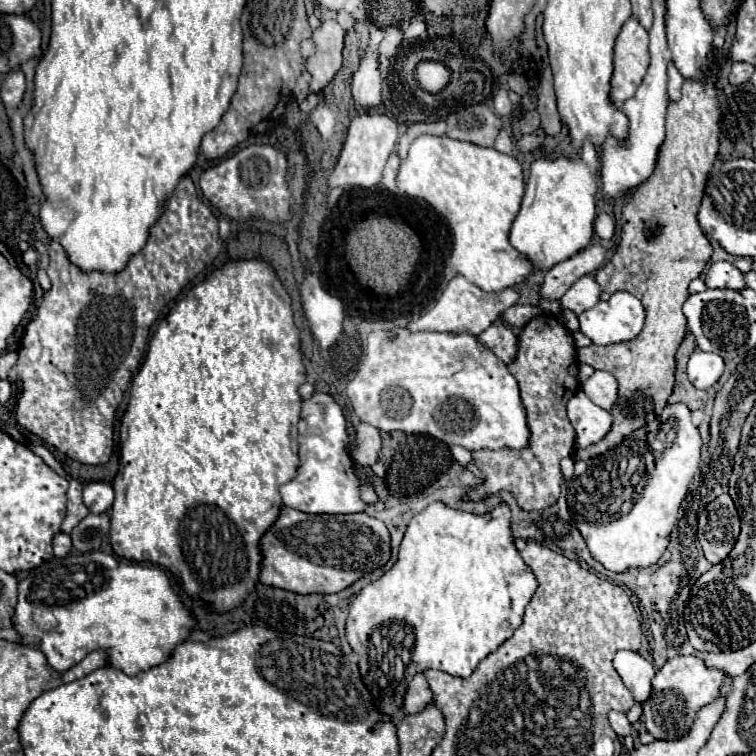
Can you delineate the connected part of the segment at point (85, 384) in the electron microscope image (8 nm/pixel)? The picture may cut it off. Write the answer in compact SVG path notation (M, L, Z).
M181 178L173 194L163 202L163 214L149 228L145 246L141 252L129 258L121 272L81 272L69 262L59 242L51 240L49 244L47 274L53 286L49 292L45 292L37 318L29 322L19 350L19 362L9 370L7 378L11 382L23 382L23 392L17 402L19 426L41 438L45 444L67 454L71 460L81 464L109 462L113 452L115 410L121 404L133 374L141 366L153 322L159 318L159 312L167 306L167 302L175 300L181 290L207 268L207 264L213 264L223 248L223 240L219 238L217 230L217 218L213 218L211 210L203 202L199 212L199 202L201 200L191 178Z

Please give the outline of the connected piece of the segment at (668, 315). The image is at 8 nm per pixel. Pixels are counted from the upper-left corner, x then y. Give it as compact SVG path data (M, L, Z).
M711 78L707 80L685 80L683 84L683 96L679 102L669 102L667 108L667 136L665 142L659 150L659 158L657 158L657 168L653 172L653 176L637 186L627 198L627 204L623 208L623 234L621 234L621 242L613 254L613 258L597 270L595 280L601 284L603 292L613 294L615 290L625 290L633 296L637 296L645 308L645 328L639 332L637 338L629 340L629 344L609 344L609 346L585 346L585 348L577 348L577 358L581 364L589 364L595 370L607 370L611 372L617 382L619 382L619 398L617 404L613 404L611 414L613 414L613 426L609 430L609 434L583 450L577 450L577 460L589 460L593 456L601 456L601 452L607 452L609 448L617 446L625 436L629 436L631 432L635 432L637 428L645 426L647 422L651 422L653 418L657 418L661 414L661 410L667 404L667 398L673 392L675 386L675 352L679 348L679 344L685 338L685 330L687 330L687 320L683 314L683 304L689 296L687 286L693 278L697 278L703 268L707 266L713 248L709 244L709 240L705 238L699 222L697 222L697 212L701 206L701 198L703 198L703 190L705 190L705 182L707 176L711 172L711 166L715 162L717 156L717 148L719 148L719 100L717 100L717 88L715 88L715 80Z

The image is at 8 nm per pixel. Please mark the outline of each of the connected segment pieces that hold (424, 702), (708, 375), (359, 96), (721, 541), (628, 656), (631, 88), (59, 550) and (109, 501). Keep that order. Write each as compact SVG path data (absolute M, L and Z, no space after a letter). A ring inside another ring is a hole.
M417 674L413 678L413 682L409 684L409 688L407 688L403 712L405 714L417 714L425 706L429 706L429 704L433 704L433 692L431 692L429 682L425 680L425 676L423 674Z
M695 350L687 362L687 378L695 388L707 390L721 378L723 368L725 368L725 362L721 356L713 352Z
M367 52L361 60L359 70L353 76L353 100L357 110L369 112L381 104L381 74L379 56Z
M729 494L717 496L701 514L697 538L703 546L703 554L711 564L719 564L729 556L739 536L739 514Z
M619 650L615 654L615 670L623 678L625 686L631 690L635 702L643 704L651 696L651 678L655 676L655 668L649 660L645 660L637 652Z
M631 16L617 40L613 56L613 78L609 98L613 104L623 104L641 84L649 66L649 36L647 30Z
M59 532L55 538L53 538L53 554L55 554L55 558L63 558L63 556L67 556L69 552L71 552L71 538L69 538L69 534L63 534L63 532Z
M91 482L83 488L83 502L93 514L109 512L113 506L113 488L107 482Z

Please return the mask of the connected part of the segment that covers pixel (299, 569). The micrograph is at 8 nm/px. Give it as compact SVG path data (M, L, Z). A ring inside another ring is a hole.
M283 508L277 522L271 530L261 538L261 582L289 590L295 594L337 594L349 588L353 582L363 578L365 574L383 568L391 556L391 536L387 526L367 516L365 512L357 514L305 514L293 508Z

